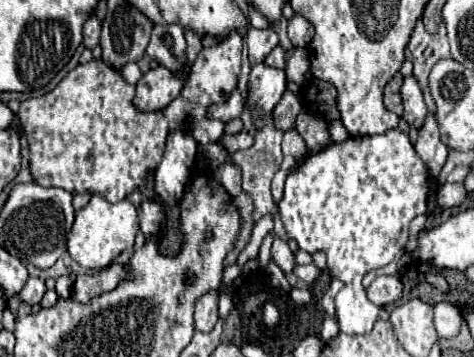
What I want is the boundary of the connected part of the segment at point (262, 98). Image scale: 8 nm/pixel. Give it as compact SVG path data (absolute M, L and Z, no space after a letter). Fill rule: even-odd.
M259 63L251 69L249 75L249 99L255 103L255 107L271 115L273 107L279 103L279 99L285 93L285 71L275 67L265 67Z

